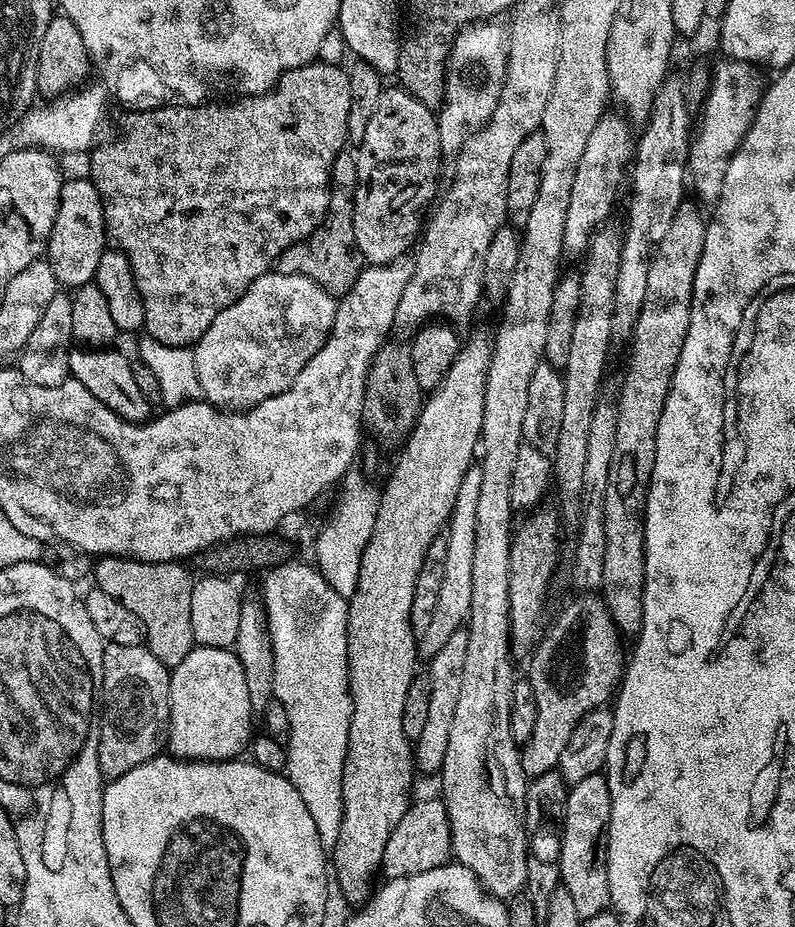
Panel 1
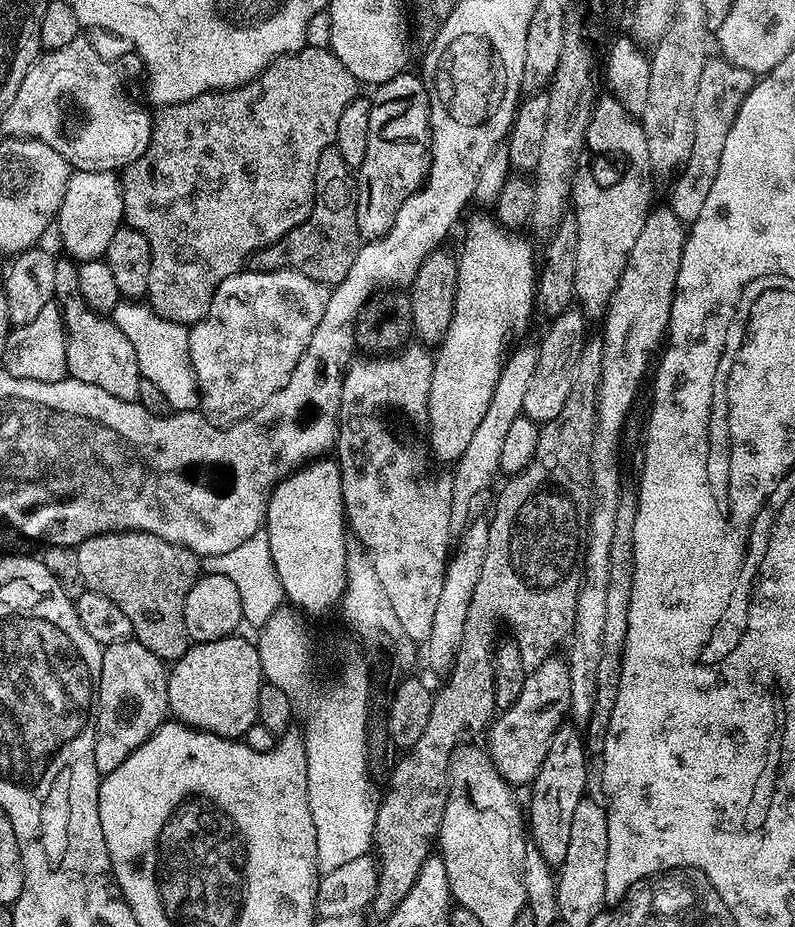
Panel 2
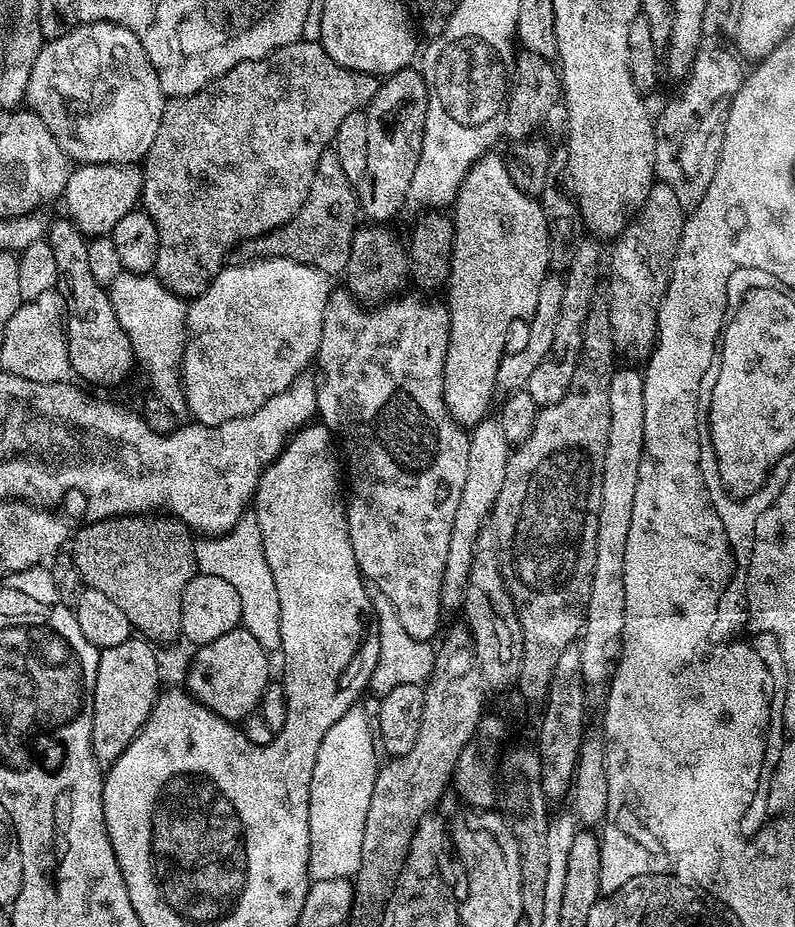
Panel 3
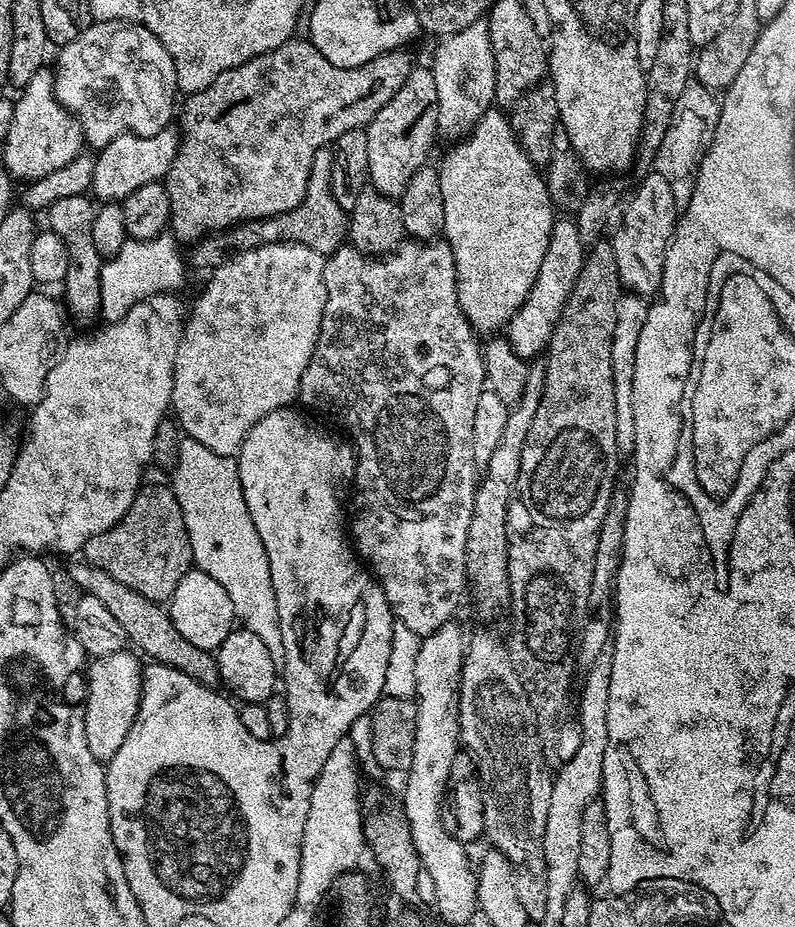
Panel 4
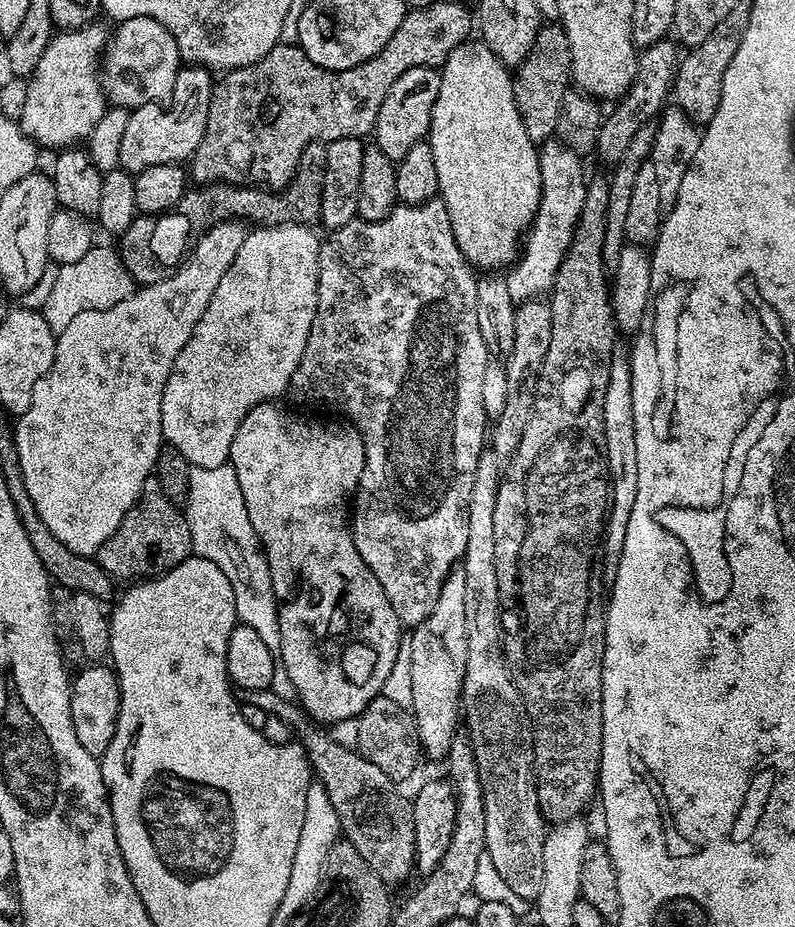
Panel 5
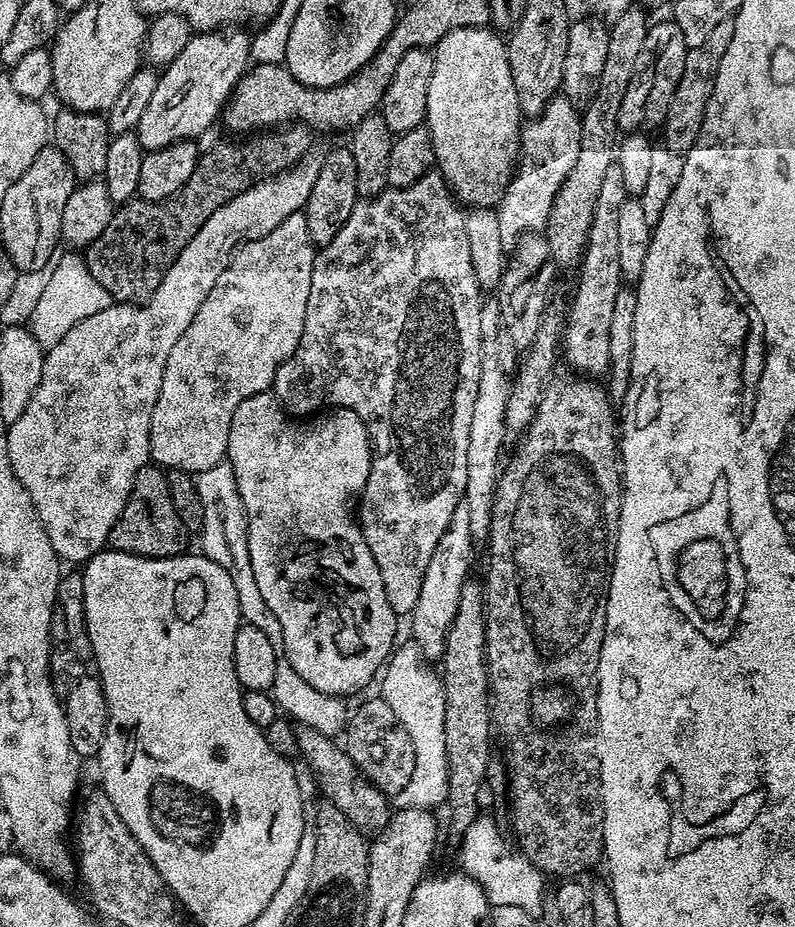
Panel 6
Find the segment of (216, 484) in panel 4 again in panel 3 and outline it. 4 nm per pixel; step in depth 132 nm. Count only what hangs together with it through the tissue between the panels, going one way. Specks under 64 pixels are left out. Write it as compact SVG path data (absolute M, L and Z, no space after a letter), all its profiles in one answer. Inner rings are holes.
M245 511L240 521L221 536L204 536L195 541L196 566L205 576L222 578L240 603L239 623L250 636L262 642L265 653L275 653L280 646L280 603L274 586L274 574L266 562L262 530L255 511Z

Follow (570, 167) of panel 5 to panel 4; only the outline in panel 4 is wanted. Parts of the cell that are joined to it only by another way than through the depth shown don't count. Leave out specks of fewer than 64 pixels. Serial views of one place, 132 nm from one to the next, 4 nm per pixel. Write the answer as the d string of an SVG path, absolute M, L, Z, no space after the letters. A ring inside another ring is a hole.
M560 219L553 223L550 242L546 246L546 258L542 258L538 278L534 278L534 286L530 286L530 294L526 294L526 302L522 302L520 309L512 315L506 325L507 340L525 362L539 357L536 355L540 351L541 355L552 341L556 324L570 298L570 290L574 290L574 282L584 265L586 245L584 239L580 237L580 227L576 225L575 219Z

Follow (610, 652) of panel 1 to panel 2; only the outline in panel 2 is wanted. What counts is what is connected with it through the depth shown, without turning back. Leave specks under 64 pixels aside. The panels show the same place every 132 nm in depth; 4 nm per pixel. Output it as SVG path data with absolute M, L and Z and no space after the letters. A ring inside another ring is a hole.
M556 654L549 656L547 660L535 665L529 671L522 686L522 694L518 694L518 702L503 709L491 725L493 728L488 736L490 742L486 744L487 749L496 763L496 768L513 786L531 785L532 780L542 769L542 762L545 761L551 739L565 723L572 707L568 662L561 657L559 660L558 656Z

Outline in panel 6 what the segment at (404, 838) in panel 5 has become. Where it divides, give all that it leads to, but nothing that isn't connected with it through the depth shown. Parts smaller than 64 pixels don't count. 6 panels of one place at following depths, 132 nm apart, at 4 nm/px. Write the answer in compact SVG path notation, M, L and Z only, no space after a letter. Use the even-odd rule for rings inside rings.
M297 725L295 727L295 738L298 740L298 748L301 761L305 761L307 766L315 773L316 782L321 790L320 794L323 799L326 799L338 807L342 814L345 814L346 818L349 818L350 822L354 823L354 826L358 826L360 832L365 834L378 834L387 827L389 818L392 813L392 804L389 797L384 792L378 790L377 787L372 786L364 775L357 768L357 764L348 756L347 751L340 745L336 744L336 740L333 737L326 736L318 730L314 730L313 727L305 725Z

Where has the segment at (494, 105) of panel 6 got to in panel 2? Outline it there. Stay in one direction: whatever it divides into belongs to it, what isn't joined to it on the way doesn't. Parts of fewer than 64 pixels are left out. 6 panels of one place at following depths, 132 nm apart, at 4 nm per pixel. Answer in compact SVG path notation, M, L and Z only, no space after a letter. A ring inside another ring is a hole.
M495 219L476 220L468 230L464 250L456 261L456 297L454 318L450 318L450 330L438 345L432 362L430 398L428 399L427 447L440 460L454 462L466 450L474 430L478 430L482 417L494 398L494 386L498 386L500 372L504 369L506 351L504 343L512 331L524 332L528 328L530 308L534 306L534 293L538 277L536 264L532 262L532 248L523 240L523 235L513 234L500 227Z

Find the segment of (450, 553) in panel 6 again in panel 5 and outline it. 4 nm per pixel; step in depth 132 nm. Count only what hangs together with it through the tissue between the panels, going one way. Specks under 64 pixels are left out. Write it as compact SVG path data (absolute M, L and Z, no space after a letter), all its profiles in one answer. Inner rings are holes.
M453 570L446 578L446 582L442 582L442 592L438 594L438 602L434 605L434 610L430 610L430 614L418 625L418 627L411 629L412 641L407 641L406 646L410 650L410 686L414 689L412 695L411 713L416 719L416 729L418 730L418 738L420 739L420 746L425 757L428 756L432 760L443 761L448 755L452 739L458 735L458 728L456 722L461 721L462 714L462 697L464 695L464 679L466 678L466 574L463 570Z

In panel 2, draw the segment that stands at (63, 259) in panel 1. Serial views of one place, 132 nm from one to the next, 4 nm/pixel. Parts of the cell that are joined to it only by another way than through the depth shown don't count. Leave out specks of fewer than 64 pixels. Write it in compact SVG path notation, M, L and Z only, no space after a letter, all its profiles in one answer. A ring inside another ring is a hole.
M86 170L85 172L73 171L66 182L66 198L62 198L58 228L60 224L60 240L69 257L77 262L85 260L99 260L104 257L106 250L113 240L114 234L124 224L124 207L120 193L120 176L116 172L99 172Z

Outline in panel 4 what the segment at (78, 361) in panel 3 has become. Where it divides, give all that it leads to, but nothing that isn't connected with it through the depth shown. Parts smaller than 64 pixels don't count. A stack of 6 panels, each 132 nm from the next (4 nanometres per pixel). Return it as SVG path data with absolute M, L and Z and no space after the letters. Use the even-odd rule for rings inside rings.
M87 195L58 198L58 202L54 202L46 210L47 227L54 234L58 234L62 242L66 242L68 265L66 266L66 278L62 285L62 291L64 291L62 300L66 305L67 315L77 316L80 320L97 319L101 315L99 278L102 257L94 246L94 226L92 225L96 210L97 205Z

